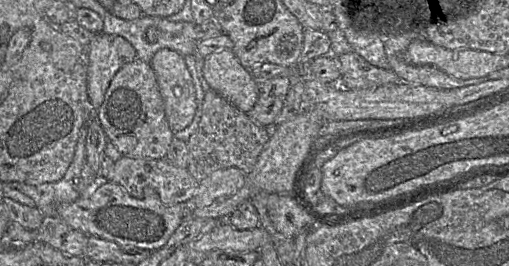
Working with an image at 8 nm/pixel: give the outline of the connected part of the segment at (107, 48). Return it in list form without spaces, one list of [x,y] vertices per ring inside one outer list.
[[[95,33],[86,47],[88,65],[87,93],[92,105],[92,118],[103,103],[105,93],[116,73],[125,64],[112,43],[112,37]]]

